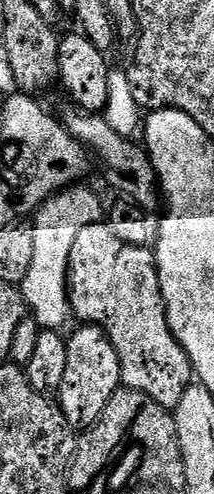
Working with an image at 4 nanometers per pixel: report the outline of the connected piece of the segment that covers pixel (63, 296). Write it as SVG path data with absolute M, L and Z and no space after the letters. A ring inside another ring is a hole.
M85 186L76 190L66 190L45 201L35 216L33 229L35 238L34 262L31 263L30 272L19 287L25 295L25 303L28 311L41 323L40 327L45 330L64 329L65 319L70 319L69 307L69 259L65 252L71 254L69 240L75 242L73 232L79 234L77 224L86 227L88 224L98 223L101 212L101 204L93 192L88 192ZM81 216L81 220L77 220ZM37 220L37 222L36 222Z

